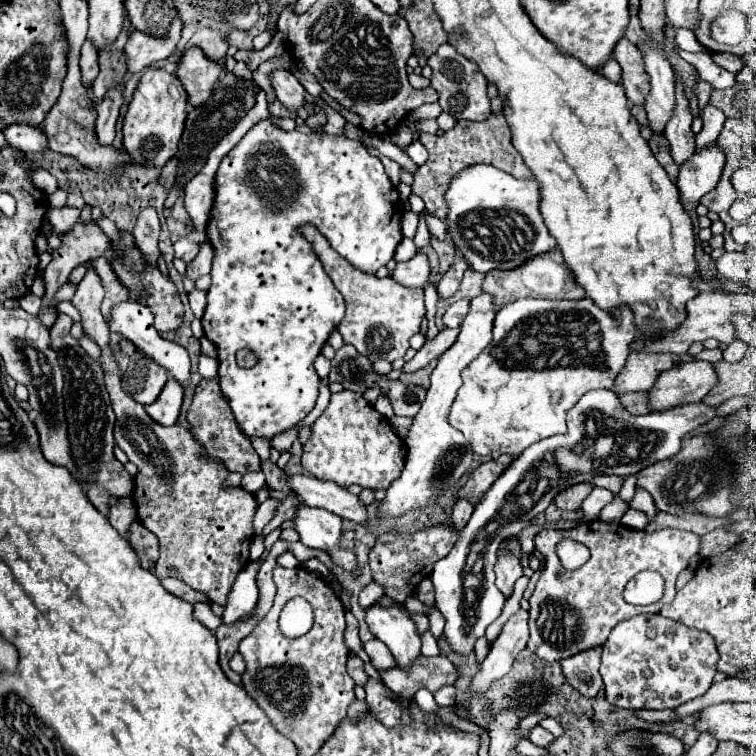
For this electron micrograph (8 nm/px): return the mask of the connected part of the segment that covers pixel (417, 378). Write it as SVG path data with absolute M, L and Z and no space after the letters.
M433 359L427 367L423 367L421 371L415 371L415 373L401 373L401 381L405 381L405 383L417 383L419 387L423 387L423 389L427 389L429 387L429 375L433 373L433 369L435 369L435 365L437 365L437 359Z

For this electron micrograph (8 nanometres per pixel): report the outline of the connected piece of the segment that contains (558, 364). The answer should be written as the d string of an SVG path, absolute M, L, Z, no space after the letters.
M517 299L501 307L495 317L493 341L461 371L463 385L451 405L449 423L459 429L475 453L507 453L517 457L529 445L567 433L565 413L579 397L591 389L611 389L615 377L625 367L631 343L637 337L631 309L607 313L593 301L549 301L549 299Z

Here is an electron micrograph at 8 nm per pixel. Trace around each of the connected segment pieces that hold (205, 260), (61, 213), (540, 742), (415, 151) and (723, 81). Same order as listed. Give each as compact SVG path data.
M201 247L197 259L193 259L189 265L187 265L187 277L191 277L193 281L197 281L199 277L203 275L209 275L211 273L211 263L213 263L213 247Z
M65 205L61 209L49 209L47 217L49 217L49 223L53 225L55 235L61 235L61 233L69 231L71 225L75 225L75 221L79 219L79 209Z
M537 725L537 727L533 727L529 731L529 741L533 745L537 745L537 747L549 747L555 741L555 737L547 729L543 729L541 725Z
M415 141L415 143L411 143L411 145L409 145L407 155L413 159L413 163L415 163L415 165L423 165L423 163L427 161L427 149L425 149L419 141Z
M676 44L675 47L678 49L679 55L687 63L691 63L697 69L699 77L703 81L707 81L713 89L729 89L729 87L735 85L735 75L729 73L727 69L719 67L717 63L713 63L709 53L687 53L687 51L680 49Z

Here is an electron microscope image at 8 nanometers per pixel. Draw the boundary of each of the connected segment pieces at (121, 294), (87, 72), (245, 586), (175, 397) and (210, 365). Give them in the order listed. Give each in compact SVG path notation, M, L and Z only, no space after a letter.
M97 257L97 259L89 261L87 265L93 265L93 269L97 269L97 275L101 277L101 285L105 289L105 297L103 297L103 303L101 303L101 313L107 319L113 305L129 299L129 291L119 283L117 275L113 273L113 269L111 269L111 265L105 257Z
M85 41L83 47L81 47L81 59L79 59L79 67L81 67L81 75L83 75L83 85L93 83L97 73L99 73L97 55L99 55L97 49L93 49L93 45L89 45L89 41Z
M263 557L257 559L257 561L251 561L245 567L245 571L239 573L239 577L237 577L237 581L235 581L235 585L229 593L229 603L225 607L225 613L221 617L223 623L227 623L227 625L235 623L241 615L249 613L255 607L255 603L257 603L257 585L255 585L253 579L255 579L255 573L259 571L259 565L263 561L265 561Z
M169 377L157 401L151 405L145 405L145 411L161 425L175 425L181 403L183 403L183 387Z
M199 357L199 373L205 379L217 379L217 369L219 369L219 361L213 357Z

